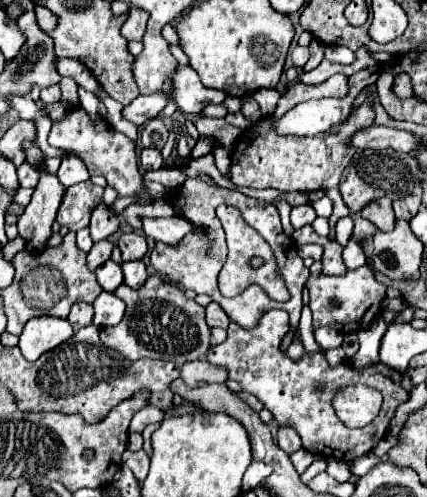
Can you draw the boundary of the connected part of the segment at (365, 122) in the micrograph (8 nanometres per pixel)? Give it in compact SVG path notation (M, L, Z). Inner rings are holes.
M363 101L359 109L353 107L353 113L343 127L331 129L329 133L317 137L275 135L269 127L269 119L261 119L257 129L247 131L247 137L243 137L235 145L231 163L231 181L241 187L253 187L253 189L275 187L279 191L315 191L315 189L325 191L337 187L341 171L345 169L345 165L353 155L353 151L347 149L351 135L359 129L373 125L373 121L375 121L375 109L371 101Z

